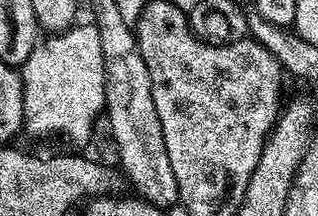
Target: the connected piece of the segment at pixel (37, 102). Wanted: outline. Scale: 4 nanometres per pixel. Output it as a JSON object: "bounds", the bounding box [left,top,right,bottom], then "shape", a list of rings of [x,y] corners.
{"bounds":[20,22,106,144],"shape":[[[93,22],[80,24],[37,43],[20,67],[27,134],[37,138],[65,134],[73,143],[83,144],[90,140],[93,124],[106,109],[101,35]]]}

